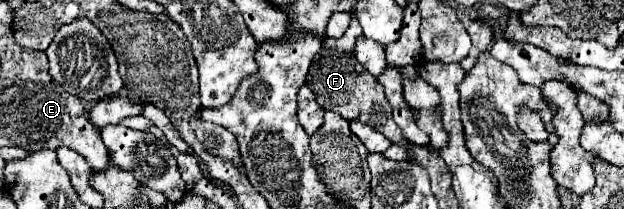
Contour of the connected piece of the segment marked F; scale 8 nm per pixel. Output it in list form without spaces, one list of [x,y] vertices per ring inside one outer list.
[[[321,49],[307,73],[307,85],[311,85],[311,91],[315,93],[315,99],[323,109],[335,111],[349,121],[361,121],[375,131],[381,131],[393,143],[403,141],[401,129],[391,117],[391,105],[383,93],[383,85],[377,83],[377,79],[355,59],[353,53],[347,55],[343,51]]]

